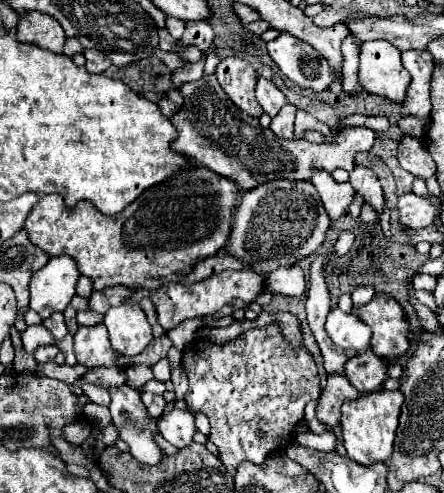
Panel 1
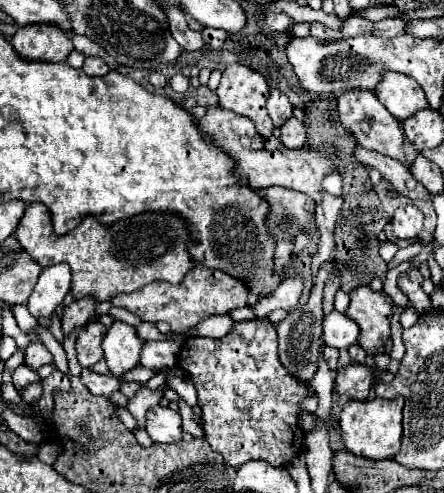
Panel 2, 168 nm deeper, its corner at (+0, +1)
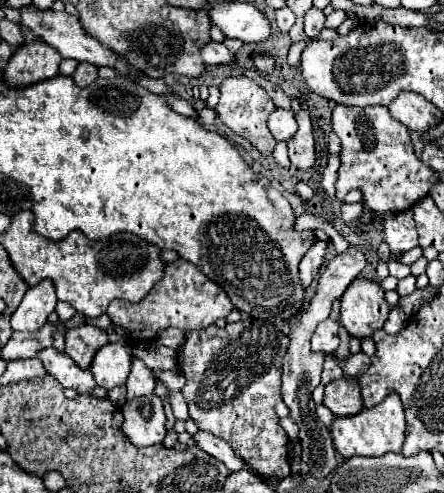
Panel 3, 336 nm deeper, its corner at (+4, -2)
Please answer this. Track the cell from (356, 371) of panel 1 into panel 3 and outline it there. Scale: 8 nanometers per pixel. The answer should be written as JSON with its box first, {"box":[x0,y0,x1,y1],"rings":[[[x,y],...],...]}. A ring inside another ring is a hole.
{"box":[322,378,362,418],"rings":[[[340,378],[330,384],[326,384],[324,400],[322,404],[338,418],[352,416],[362,410],[362,398],[360,398],[360,386],[354,378]]]}

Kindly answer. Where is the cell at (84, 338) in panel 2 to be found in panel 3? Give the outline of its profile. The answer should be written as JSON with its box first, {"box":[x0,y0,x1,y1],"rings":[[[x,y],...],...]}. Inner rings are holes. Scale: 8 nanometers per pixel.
{"box":[66,326,108,370],"rings":[[[76,326],[66,330],[66,354],[80,366],[82,370],[88,370],[92,364],[94,354],[108,344],[108,334],[104,330],[98,330],[94,326]]]}

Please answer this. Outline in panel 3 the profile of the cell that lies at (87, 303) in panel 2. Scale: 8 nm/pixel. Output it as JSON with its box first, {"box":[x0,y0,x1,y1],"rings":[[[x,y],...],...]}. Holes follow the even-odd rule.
{"box":[2,322,64,362],"rings":[[[48,322],[38,332],[12,332],[12,338],[2,348],[2,360],[12,362],[12,360],[34,358],[42,348],[52,346],[52,334],[56,328],[64,330],[64,324],[62,322],[58,322],[58,324]]]}

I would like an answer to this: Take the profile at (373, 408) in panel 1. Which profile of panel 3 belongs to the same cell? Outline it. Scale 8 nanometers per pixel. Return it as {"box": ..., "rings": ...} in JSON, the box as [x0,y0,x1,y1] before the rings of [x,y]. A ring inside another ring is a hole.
{"box":[330,392,406,458],"rings":[[[396,392],[388,394],[378,406],[374,408],[364,408],[362,412],[346,418],[334,418],[330,432],[334,438],[336,450],[344,458],[352,456],[382,456],[388,452],[400,452],[404,444],[404,430],[406,430],[406,420],[404,420],[404,406],[400,402],[400,396]]]}

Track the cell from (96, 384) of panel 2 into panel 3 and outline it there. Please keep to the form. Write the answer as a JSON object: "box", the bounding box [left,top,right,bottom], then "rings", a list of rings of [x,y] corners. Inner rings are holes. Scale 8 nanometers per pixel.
{"box":[38,348,94,394],"rings":[[[44,348],[38,352],[38,358],[44,364],[44,370],[54,376],[64,388],[74,388],[80,394],[90,392],[94,388],[94,378],[90,370],[78,368],[66,354],[58,352],[56,348]]]}

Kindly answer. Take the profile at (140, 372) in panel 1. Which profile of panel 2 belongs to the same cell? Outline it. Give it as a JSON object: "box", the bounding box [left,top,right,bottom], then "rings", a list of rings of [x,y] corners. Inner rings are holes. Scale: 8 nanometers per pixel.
{"box":[140,341,180,371],"rings":[[[146,341],[140,353],[140,365],[152,371],[170,369],[178,361],[180,347],[178,341]]]}

